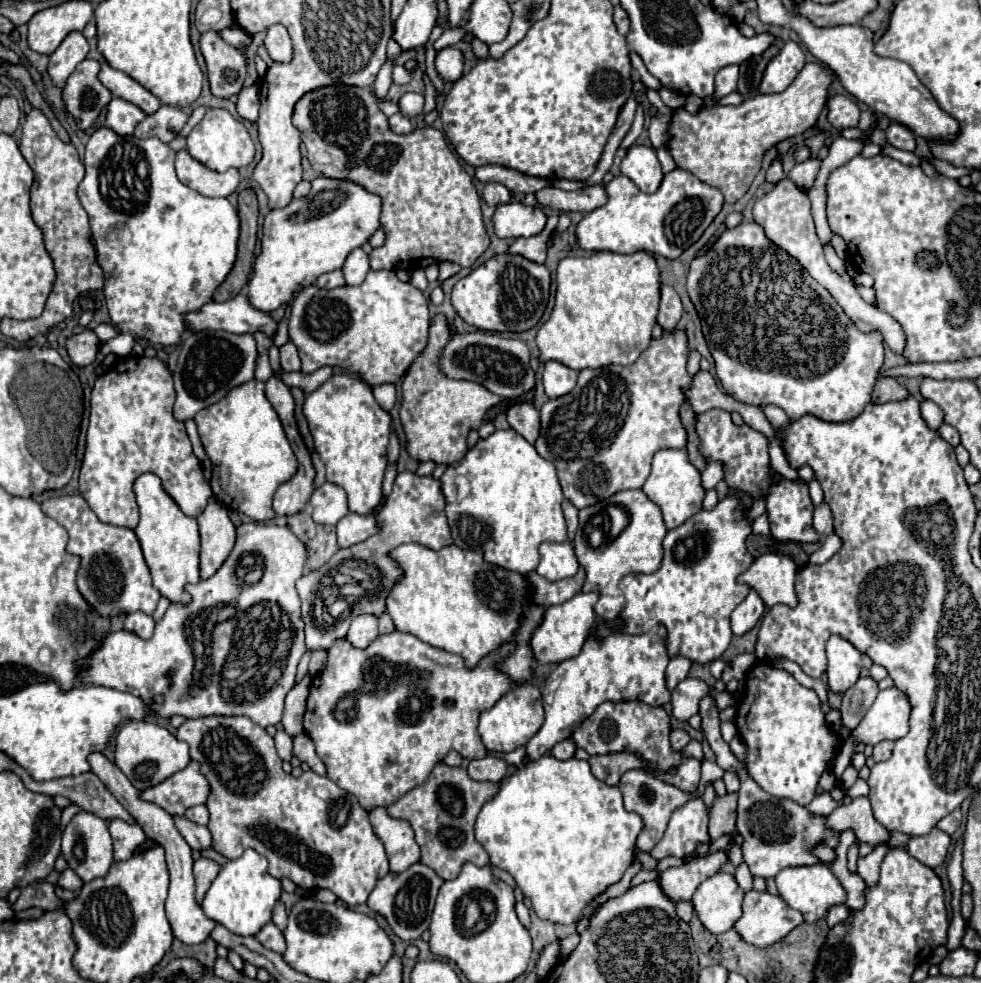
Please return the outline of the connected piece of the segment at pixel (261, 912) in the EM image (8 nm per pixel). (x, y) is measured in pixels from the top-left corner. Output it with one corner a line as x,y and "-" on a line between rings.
245,850
241,858
227,862
213,880
201,904
205,916
223,924
239,936
255,936
267,922
271,922
273,908
281,896
281,880
267,872
267,860
255,850

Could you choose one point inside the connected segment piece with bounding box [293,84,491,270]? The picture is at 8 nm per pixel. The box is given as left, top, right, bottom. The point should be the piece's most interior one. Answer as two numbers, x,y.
431,211

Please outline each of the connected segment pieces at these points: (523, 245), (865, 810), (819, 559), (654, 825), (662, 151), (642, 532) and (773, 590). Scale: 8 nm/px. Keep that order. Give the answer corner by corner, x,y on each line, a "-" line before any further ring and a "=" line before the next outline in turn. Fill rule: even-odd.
549,216
549,226
545,226
545,230
537,236
531,236
531,238
517,238
511,246
509,246
509,254
519,254
531,262
537,262
537,264
543,264
545,262
545,254
547,254
547,242
549,242
549,236
551,232
555,230
559,222
559,216
=
867,796
855,798
851,804
841,804
825,816
825,826
837,834
853,830
857,844
879,846
891,840
891,832
879,824
873,816
873,808
=
829,534
829,536
825,536
825,538
821,540
819,550
811,554
809,562
815,565
823,564
823,562
827,562
839,548
841,548
841,538
835,536
835,534
=
711,760
703,762
701,782
699,782
699,786
697,786
695,792
685,792
685,790
681,790
681,788
673,786
673,784
667,784
667,782
663,782
661,778
653,776
651,772
643,770
643,768
641,768
641,770
629,770
629,772
625,772
625,774
621,776
621,780
619,780
619,790
621,790
621,794
623,794
625,808
627,808
629,812
637,812
637,814
643,818
643,822
645,822
645,828
643,828
641,836
637,838
635,850
637,850
637,852
651,852
651,848
663,838
671,814
673,814
677,808
681,808
685,802
703,796
705,786
707,786
709,782
717,780
717,778
723,778
723,770
721,770
715,762
711,762
=
659,148
659,150
657,150
657,156
659,156
659,162
661,162
661,166
663,166
665,172
671,172
671,170
677,168
677,164
675,164
675,160
673,160
673,156
669,154
667,148
=
623,490
611,496
605,502
587,506
579,510
579,528
573,540
575,556
579,564
585,568
585,584
583,590
597,590
599,600
595,604
595,614
601,620
613,620
617,618
625,598
619,590
619,582
625,574
651,574
661,564
661,540
665,538
667,528
661,518
661,510
641,492
641,490
-
615,504
621,506
629,514
627,528
617,538
607,538
609,532
609,516
607,506
=
763,554
749,566
747,572
743,572
737,578
737,582
753,588
767,608
775,604
795,608
797,606
797,596
793,588
795,574
797,566
793,558
783,554

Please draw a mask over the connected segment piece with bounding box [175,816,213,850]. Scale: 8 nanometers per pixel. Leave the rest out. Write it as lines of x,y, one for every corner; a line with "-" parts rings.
175,816
175,824
177,824
177,830
183,834
183,838
189,842
189,846
193,850
207,850
207,848
213,848
213,840
211,840
211,832
207,826
199,826
199,824
193,824
189,820
185,820
183,816

